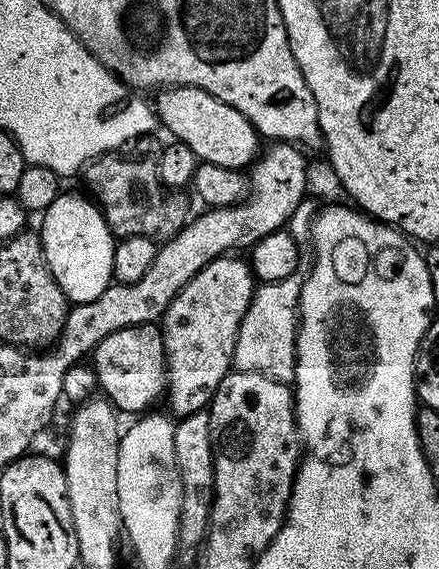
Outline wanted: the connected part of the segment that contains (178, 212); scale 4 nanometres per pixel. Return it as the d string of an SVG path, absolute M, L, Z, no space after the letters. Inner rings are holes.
M154 139L133 142L132 149L138 153L129 153L131 150L126 147L113 149L110 153L95 157L85 166L86 185L91 189L89 192L115 238L146 237L155 243L162 243L176 236L187 225L186 201L181 192L164 188L155 157L160 145L150 140Z

